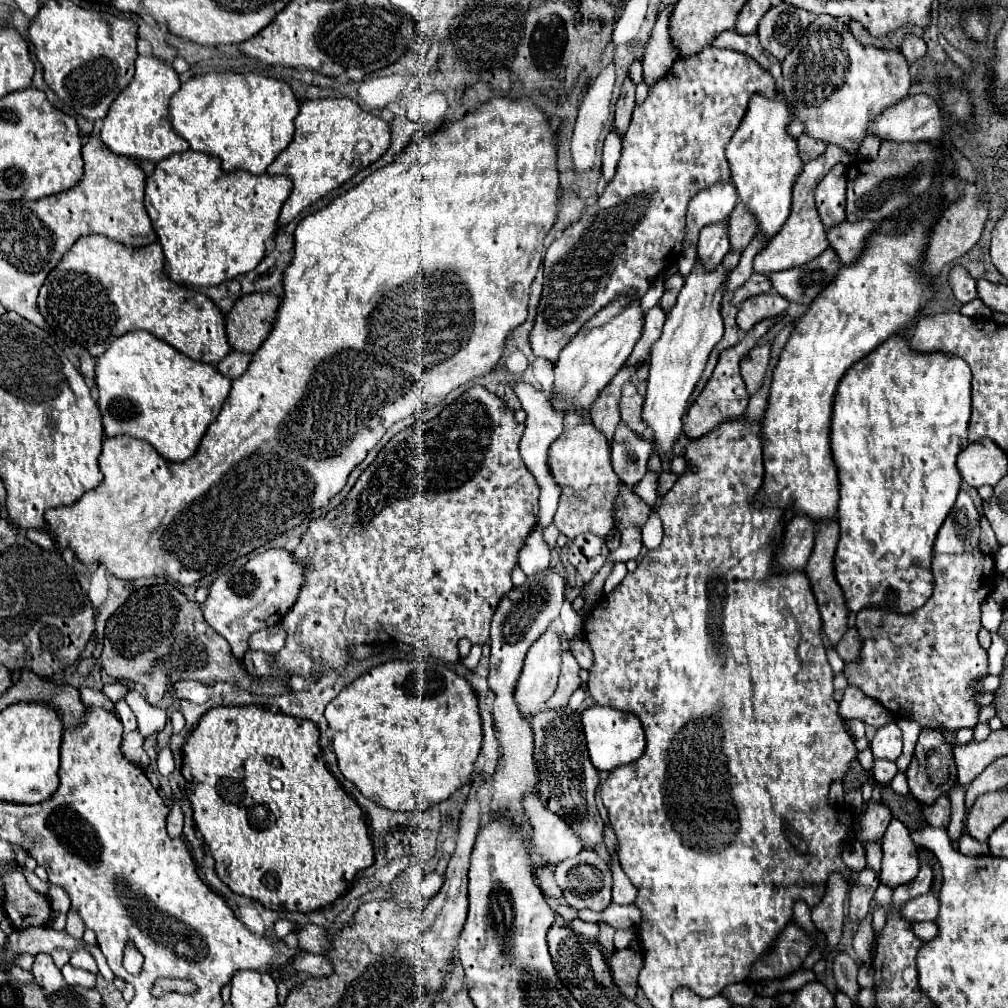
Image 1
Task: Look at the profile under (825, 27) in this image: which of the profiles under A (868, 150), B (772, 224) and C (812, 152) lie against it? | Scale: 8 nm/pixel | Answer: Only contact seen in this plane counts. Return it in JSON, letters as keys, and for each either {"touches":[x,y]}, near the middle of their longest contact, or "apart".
{"A":{"touches":[860,144]},"B":{"touches":[786,100]},"C":{"touches":[815,138]}}

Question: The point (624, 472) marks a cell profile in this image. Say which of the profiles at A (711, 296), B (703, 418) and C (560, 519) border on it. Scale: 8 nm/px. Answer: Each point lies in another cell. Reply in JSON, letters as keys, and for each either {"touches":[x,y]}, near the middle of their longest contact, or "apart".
{"A":{"touches":[652,444]},"B":"apart","C":{"touches":[610,457]}}

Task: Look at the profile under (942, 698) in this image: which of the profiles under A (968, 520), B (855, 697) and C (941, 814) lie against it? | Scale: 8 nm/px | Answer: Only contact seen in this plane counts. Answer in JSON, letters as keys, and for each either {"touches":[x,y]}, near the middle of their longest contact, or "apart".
{"A":{"touches":[955,553]},"B":{"touches":[872,698]},"C":"apart"}

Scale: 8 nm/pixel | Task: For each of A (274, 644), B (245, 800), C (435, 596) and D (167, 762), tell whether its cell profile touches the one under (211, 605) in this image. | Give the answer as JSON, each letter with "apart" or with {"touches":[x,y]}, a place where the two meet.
{"A":{"touches":[260,630]},"B":"apart","C":{"touches":[301,585]},"D":"apart"}

